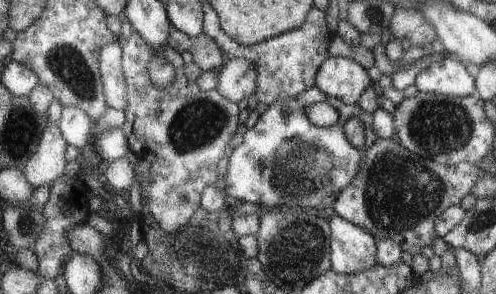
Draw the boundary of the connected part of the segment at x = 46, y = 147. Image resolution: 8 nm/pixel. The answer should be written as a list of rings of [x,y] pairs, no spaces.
[[[45,113],[35,151],[21,169],[27,183],[37,188],[61,177],[66,164],[65,147],[56,122]]]

